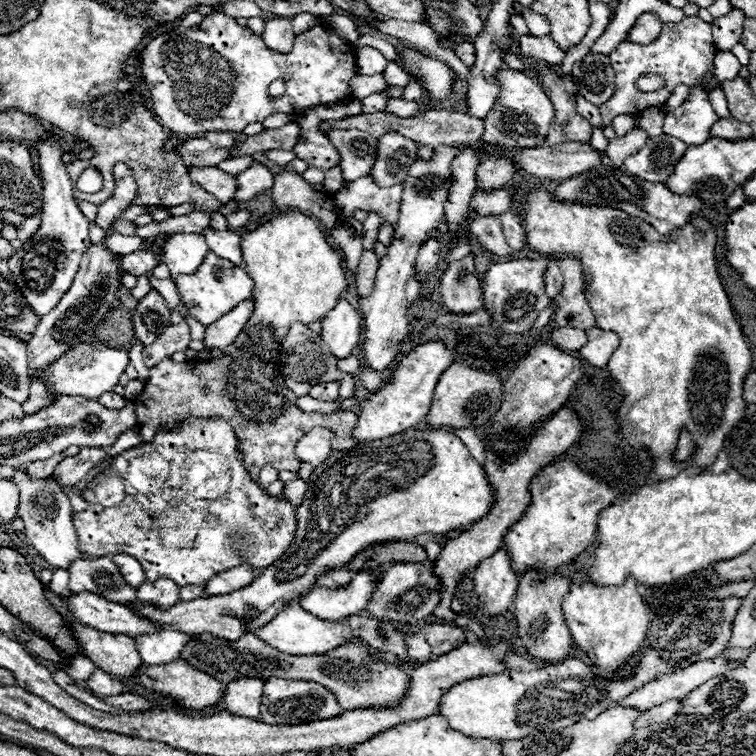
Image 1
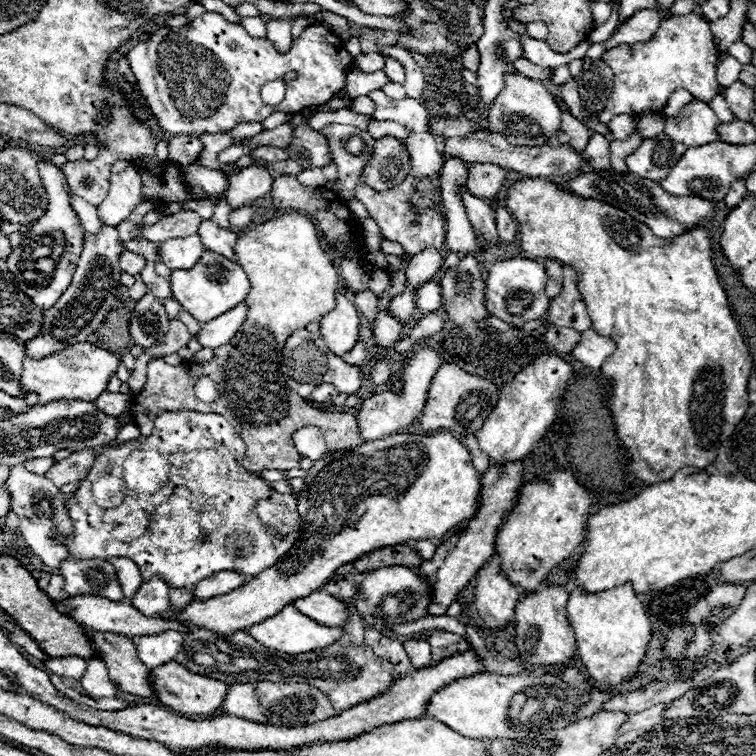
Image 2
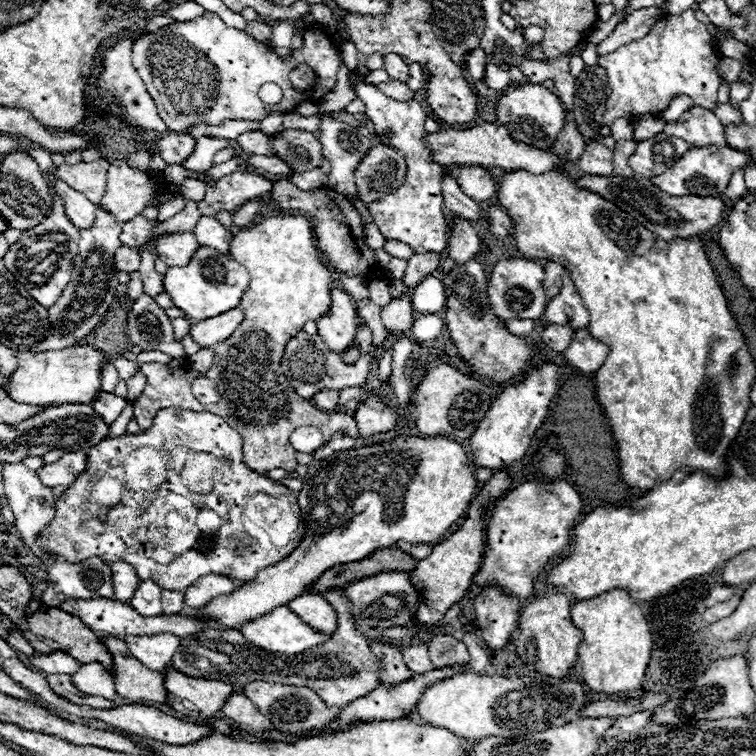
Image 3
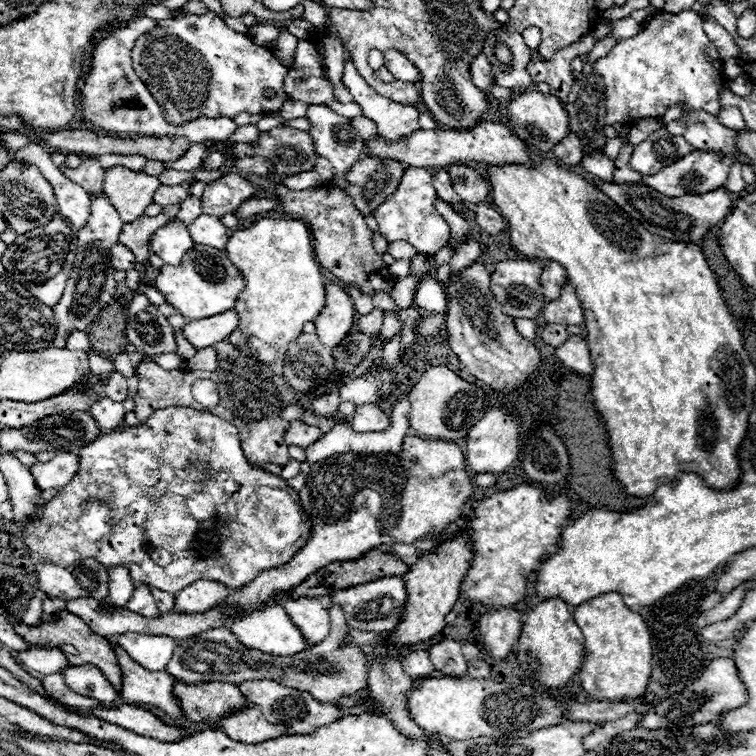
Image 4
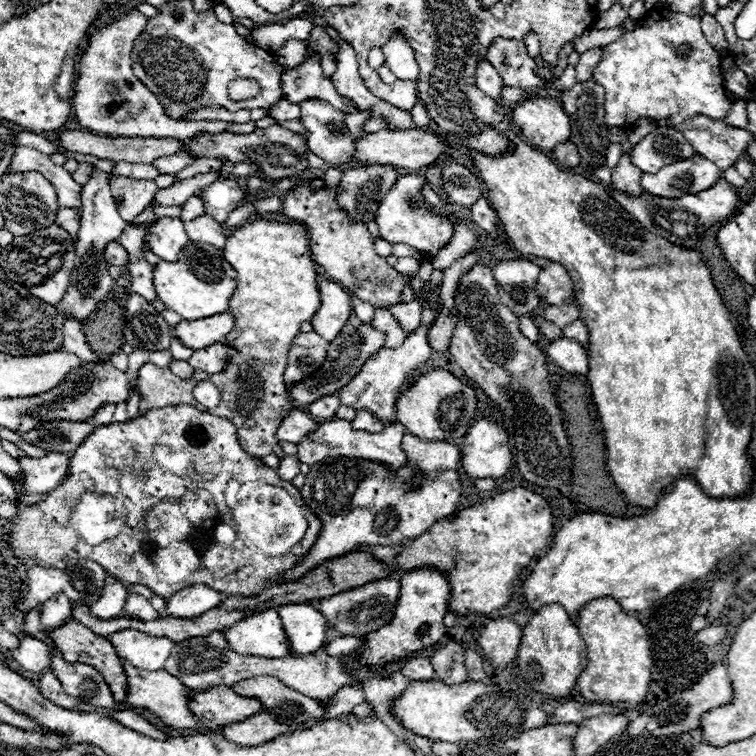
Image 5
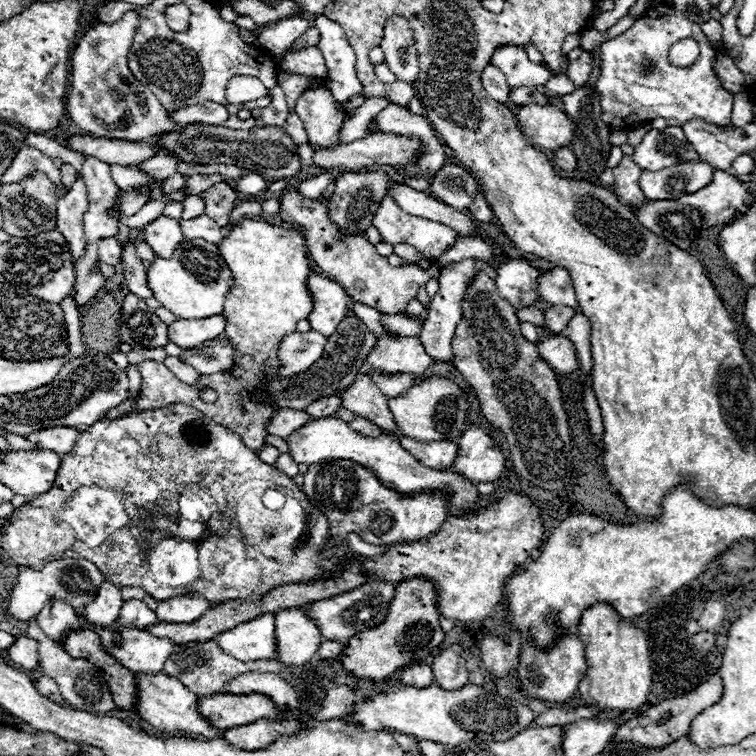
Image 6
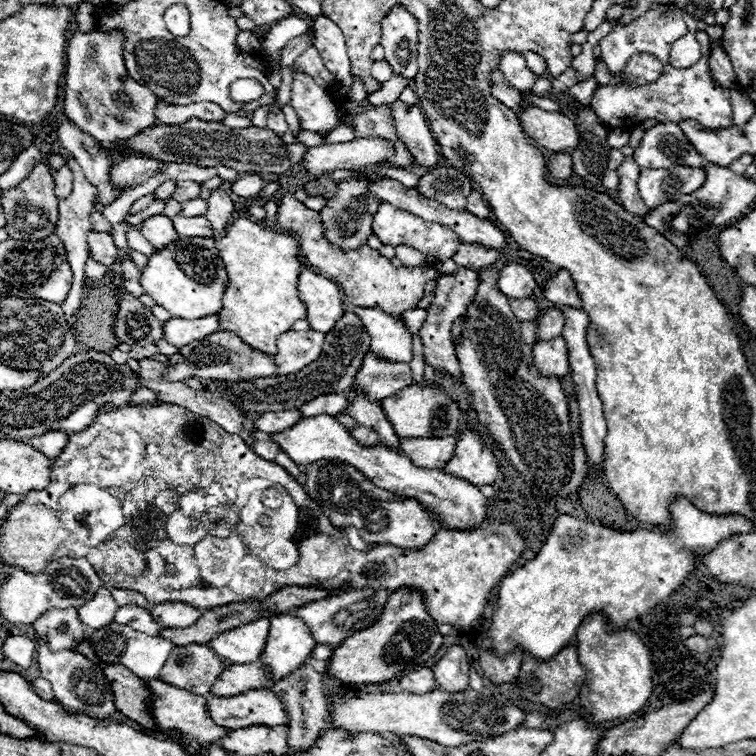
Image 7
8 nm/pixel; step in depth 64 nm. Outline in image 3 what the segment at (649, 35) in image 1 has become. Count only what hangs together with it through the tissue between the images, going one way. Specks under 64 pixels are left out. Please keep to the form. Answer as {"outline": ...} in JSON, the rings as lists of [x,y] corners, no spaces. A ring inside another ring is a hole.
{"outline":[[[658,6],[642,8],[642,10],[634,10],[632,14],[626,14],[626,16],[622,18],[622,22],[614,28],[614,32],[612,32],[606,40],[602,40],[600,44],[596,44],[598,56],[610,54],[610,52],[614,52],[616,48],[620,48],[622,44],[646,36],[646,34],[650,32],[650,28],[654,26],[654,22],[656,22],[662,14],[664,14],[664,10],[658,8]]]}

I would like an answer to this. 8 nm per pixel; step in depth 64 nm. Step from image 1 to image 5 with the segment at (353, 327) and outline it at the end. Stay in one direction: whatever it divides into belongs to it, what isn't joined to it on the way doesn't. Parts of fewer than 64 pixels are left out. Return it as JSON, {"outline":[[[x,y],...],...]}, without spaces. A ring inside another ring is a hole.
{"outline":[[[318,280],[320,290],[320,310],[310,320],[316,334],[332,342],[352,314],[352,296],[336,282]]]}

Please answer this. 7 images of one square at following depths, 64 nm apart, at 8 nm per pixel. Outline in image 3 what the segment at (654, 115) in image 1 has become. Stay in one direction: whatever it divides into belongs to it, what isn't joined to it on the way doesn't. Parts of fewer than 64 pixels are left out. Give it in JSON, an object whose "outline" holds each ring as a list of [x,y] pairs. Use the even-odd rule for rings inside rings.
{"outline":[[[640,116],[638,120],[636,120],[636,124],[634,124],[634,134],[632,134],[632,138],[636,140],[636,142],[642,142],[642,140],[646,140],[646,138],[652,138],[654,134],[658,134],[658,132],[662,132],[664,130],[664,120],[662,118],[656,118],[656,116]]]}

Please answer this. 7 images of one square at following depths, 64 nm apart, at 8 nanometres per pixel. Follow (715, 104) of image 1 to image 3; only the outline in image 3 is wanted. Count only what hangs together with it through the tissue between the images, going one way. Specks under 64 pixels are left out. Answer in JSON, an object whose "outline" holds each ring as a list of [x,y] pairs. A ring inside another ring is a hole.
{"outline":[[[722,58],[718,68],[720,68],[720,76],[724,82],[736,82],[740,78],[740,72],[744,70],[744,64],[734,58]],[[718,104],[718,106],[714,108],[714,114],[718,116],[718,120],[720,120],[724,126],[740,124],[740,122],[742,122],[742,114],[740,114],[740,110],[736,110],[736,108],[730,106],[730,104]]]}

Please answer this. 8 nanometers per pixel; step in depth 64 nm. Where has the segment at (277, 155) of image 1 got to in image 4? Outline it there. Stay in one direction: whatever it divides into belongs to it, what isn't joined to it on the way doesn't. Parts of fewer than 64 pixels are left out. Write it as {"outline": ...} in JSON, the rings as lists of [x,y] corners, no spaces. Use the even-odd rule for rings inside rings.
{"outline":[[[246,124],[246,126],[240,126],[240,130],[232,134],[232,140],[236,140],[236,142],[252,142],[252,140],[258,138],[258,134],[260,134],[260,130],[254,124]]]}

